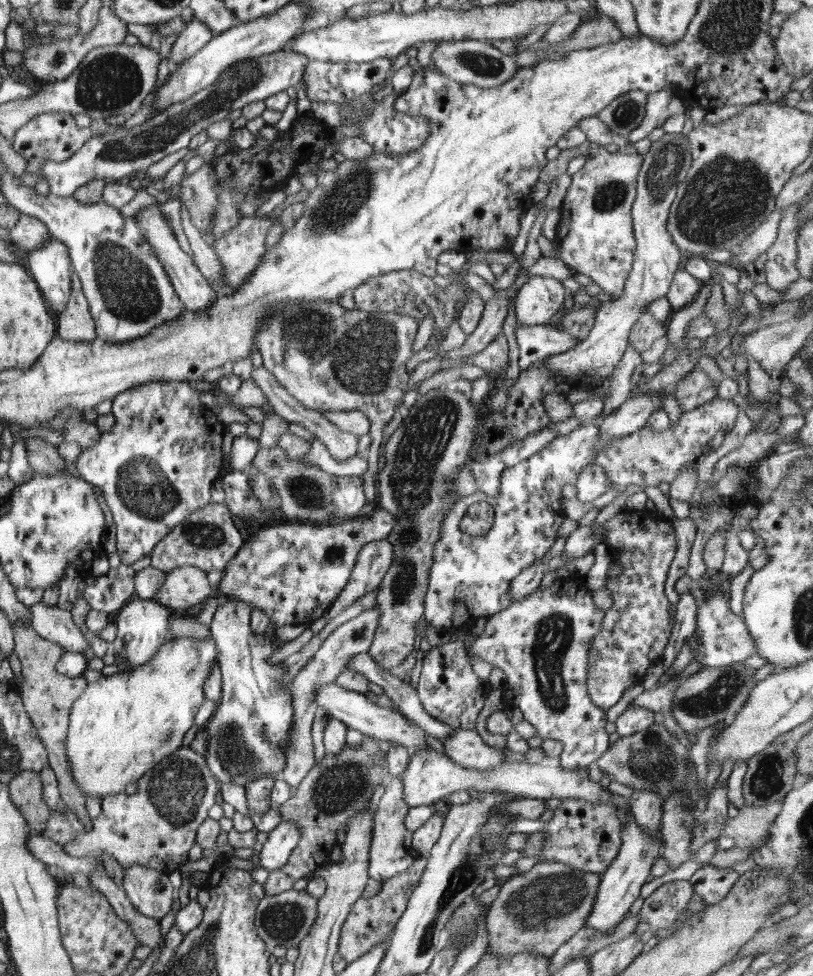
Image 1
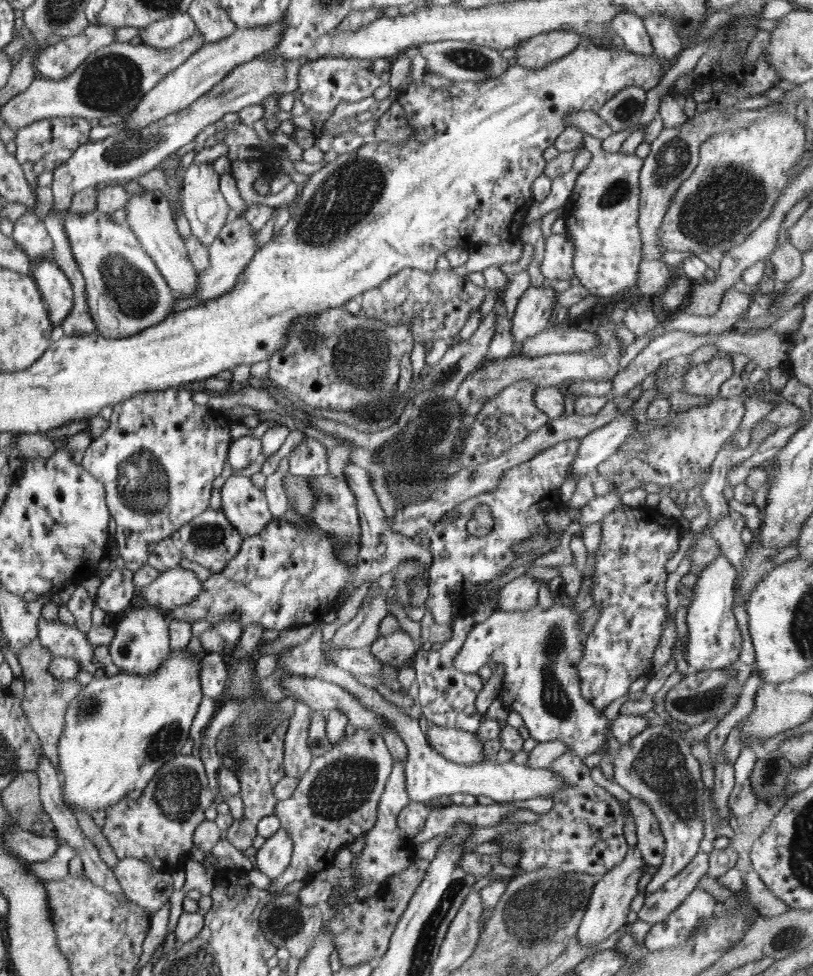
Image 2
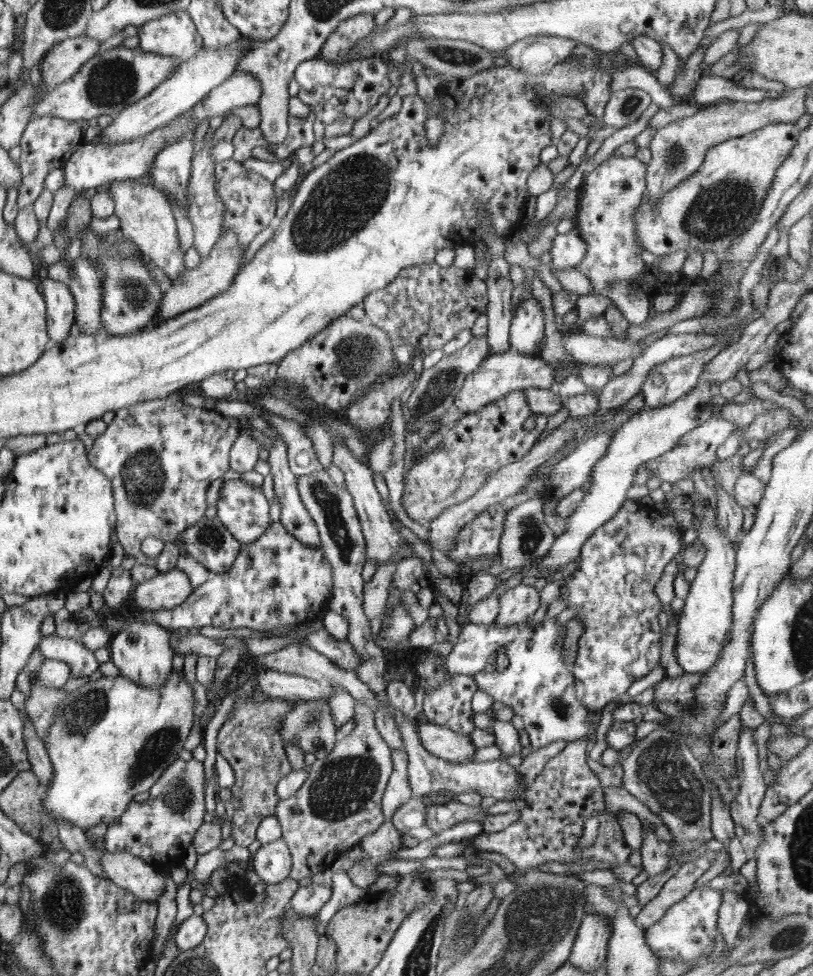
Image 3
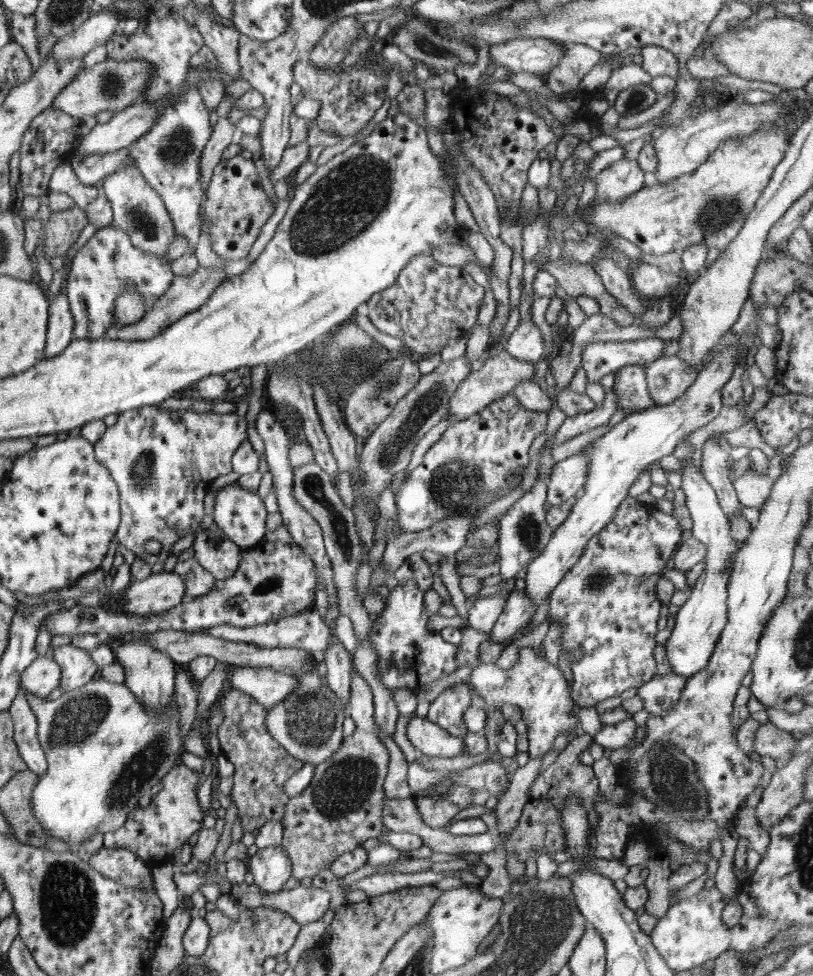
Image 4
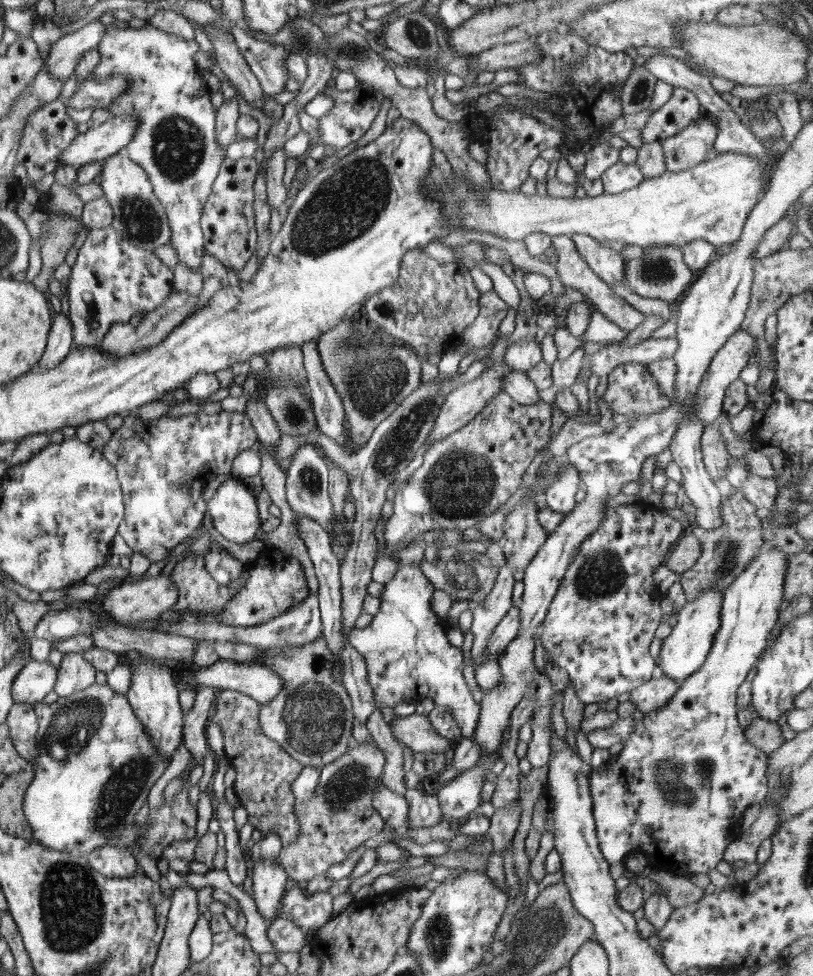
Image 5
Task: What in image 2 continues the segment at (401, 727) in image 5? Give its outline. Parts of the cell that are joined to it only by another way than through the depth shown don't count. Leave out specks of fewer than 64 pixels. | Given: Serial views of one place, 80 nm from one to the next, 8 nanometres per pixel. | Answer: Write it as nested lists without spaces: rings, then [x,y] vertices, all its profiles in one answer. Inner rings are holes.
[[[429,723],[427,741],[436,752],[460,764],[482,762],[483,744],[475,733]]]

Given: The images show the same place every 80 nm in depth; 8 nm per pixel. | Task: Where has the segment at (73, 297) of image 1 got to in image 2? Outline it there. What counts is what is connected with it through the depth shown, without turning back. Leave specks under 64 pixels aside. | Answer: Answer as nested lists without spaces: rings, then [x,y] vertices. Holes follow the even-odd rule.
[[[262,57],[242,63],[233,68],[220,84],[216,84],[210,92],[200,96],[194,104],[181,111],[133,131],[121,131],[104,140],[88,141],[79,146],[68,160],[65,160],[51,171],[53,179],[53,207],[51,216],[46,217],[45,226],[53,241],[53,259],[60,265],[73,288],[73,307],[68,316],[61,322],[59,334],[63,336],[80,336],[94,333],[95,322],[89,313],[85,299],[85,280],[78,268],[76,260],[70,252],[66,225],[63,224],[63,214],[71,208],[73,196],[90,187],[103,187],[110,182],[129,182],[144,176],[157,165],[176,152],[182,146],[190,144],[195,136],[202,132],[208,124],[218,122],[228,112],[240,112],[243,108],[256,106],[264,102],[270,95],[293,94],[299,88],[299,70],[303,60],[272,59],[267,61]]]

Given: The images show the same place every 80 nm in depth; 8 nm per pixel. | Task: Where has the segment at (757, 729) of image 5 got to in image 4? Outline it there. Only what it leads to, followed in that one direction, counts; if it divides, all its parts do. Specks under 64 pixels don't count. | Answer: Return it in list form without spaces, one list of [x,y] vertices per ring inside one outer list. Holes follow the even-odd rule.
[[[769,722],[759,726],[755,736],[755,750],[760,755],[780,759],[791,759],[797,739],[792,732],[786,732]]]

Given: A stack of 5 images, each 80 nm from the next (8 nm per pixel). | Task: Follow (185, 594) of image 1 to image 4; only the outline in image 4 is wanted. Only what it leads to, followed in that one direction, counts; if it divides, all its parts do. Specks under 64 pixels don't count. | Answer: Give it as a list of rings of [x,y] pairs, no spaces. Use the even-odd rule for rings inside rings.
[[[174,572],[152,574],[142,581],[133,581],[116,601],[126,614],[148,616],[166,612],[180,604],[185,595],[184,582]]]

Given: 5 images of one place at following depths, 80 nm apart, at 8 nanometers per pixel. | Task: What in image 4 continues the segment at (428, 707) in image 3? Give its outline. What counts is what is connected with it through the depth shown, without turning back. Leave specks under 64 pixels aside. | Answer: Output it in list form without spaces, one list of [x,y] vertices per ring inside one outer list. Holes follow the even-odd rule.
[[[466,681],[445,689],[435,700],[429,702],[427,720],[439,724],[440,728],[448,731],[452,736],[466,736],[469,730],[462,717],[464,711],[471,706],[470,689]]]

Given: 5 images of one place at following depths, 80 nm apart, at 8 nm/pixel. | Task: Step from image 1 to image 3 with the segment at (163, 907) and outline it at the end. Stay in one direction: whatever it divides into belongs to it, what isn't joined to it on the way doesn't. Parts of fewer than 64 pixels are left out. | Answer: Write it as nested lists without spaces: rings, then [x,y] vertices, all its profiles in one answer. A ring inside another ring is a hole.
[[[127,852],[102,853],[101,865],[113,884],[130,891],[137,900],[157,901],[165,889],[162,870],[146,864],[138,856]]]

